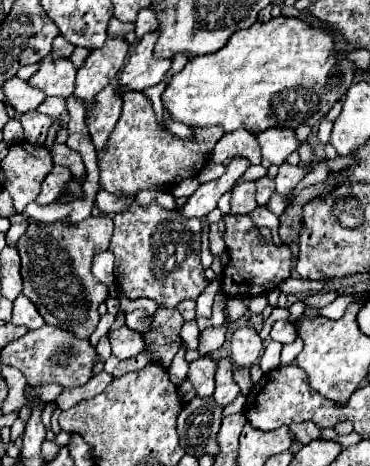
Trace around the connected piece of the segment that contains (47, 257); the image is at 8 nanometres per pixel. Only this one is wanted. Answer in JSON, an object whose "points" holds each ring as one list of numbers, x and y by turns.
{"points":[[88,217,78,225,60,227,58,223,44,225,44,231,34,223,28,227,16,243,22,257,22,293,36,305,38,313,48,325,66,329,78,339,86,339,94,333,100,315,98,305,106,301,108,289,92,273,92,257,98,251,106,251,112,237,112,219]]}

